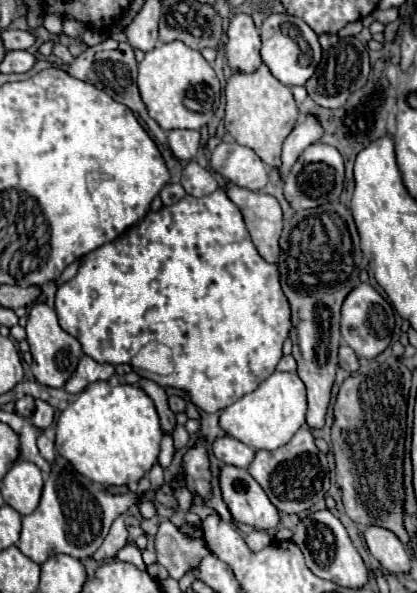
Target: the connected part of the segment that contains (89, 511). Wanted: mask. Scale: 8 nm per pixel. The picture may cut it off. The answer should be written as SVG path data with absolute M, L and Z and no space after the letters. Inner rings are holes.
M57 456L55 462L51 464L51 474L47 476L43 484L43 494L41 502L35 508L35 512L23 516L23 530L21 530L21 540L19 540L19 550L29 556L33 562L43 564L51 554L69 554L73 558L87 558L93 556L95 550L101 546L105 540L113 520L129 510L131 504L139 504L143 500L153 502L155 492L163 482L163 470L159 464L155 464L149 472L151 480L151 490L149 492L123 492L123 494L109 494L105 488L99 484L91 482L83 474L79 474L65 458Z

